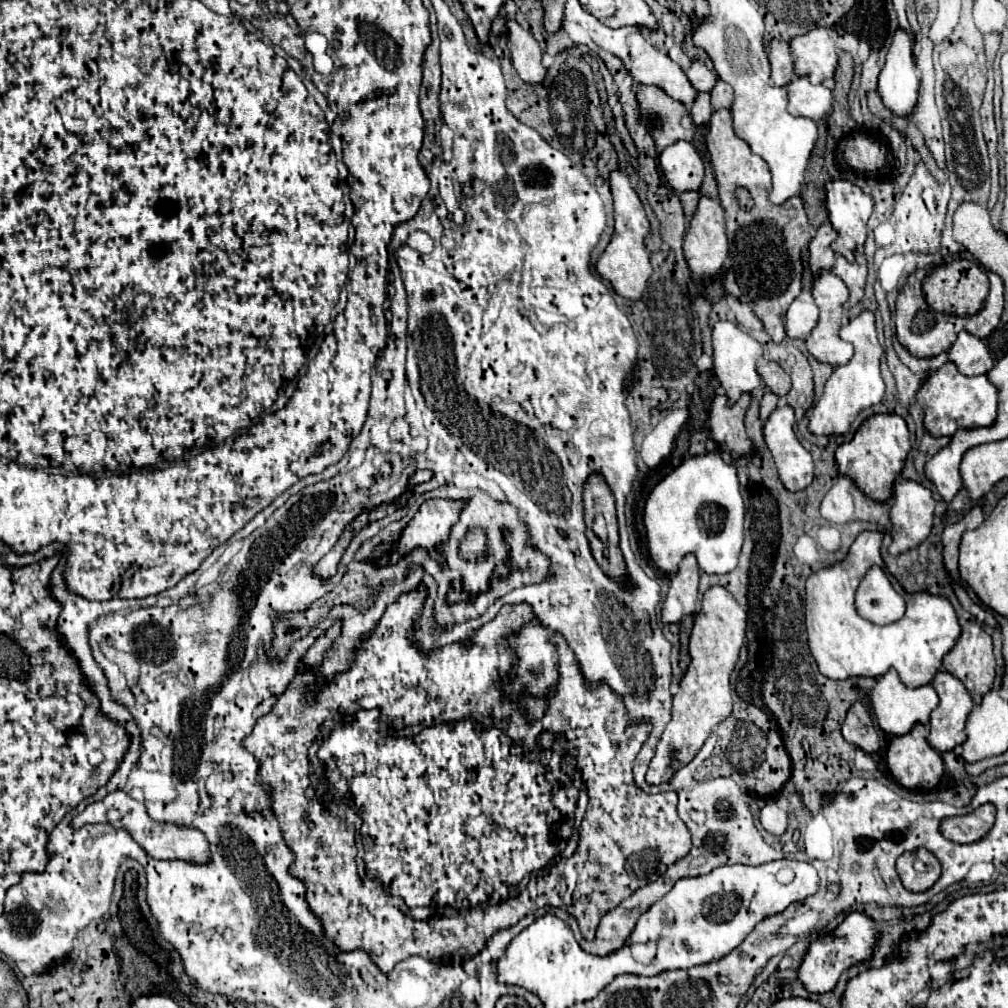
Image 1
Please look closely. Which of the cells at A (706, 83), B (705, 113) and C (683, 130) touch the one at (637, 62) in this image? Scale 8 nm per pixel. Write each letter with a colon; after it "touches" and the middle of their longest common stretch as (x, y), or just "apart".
A: touches (690, 83)
B: touches (694, 100)
C: touches (666, 94)

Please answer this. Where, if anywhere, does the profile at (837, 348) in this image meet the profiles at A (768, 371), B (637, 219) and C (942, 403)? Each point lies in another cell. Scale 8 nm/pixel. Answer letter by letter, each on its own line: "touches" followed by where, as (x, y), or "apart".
A: apart
B: apart
C: apart

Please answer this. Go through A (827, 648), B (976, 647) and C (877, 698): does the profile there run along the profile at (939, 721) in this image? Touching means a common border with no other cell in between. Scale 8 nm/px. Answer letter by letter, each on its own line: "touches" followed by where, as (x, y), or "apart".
A: touches (935, 674)
B: touches (962, 684)
C: touches (936, 705)

